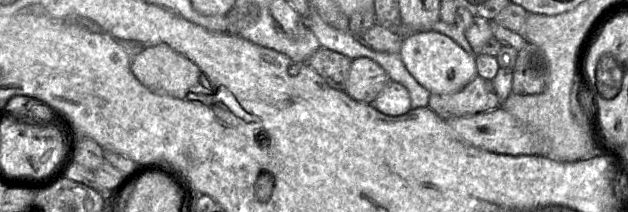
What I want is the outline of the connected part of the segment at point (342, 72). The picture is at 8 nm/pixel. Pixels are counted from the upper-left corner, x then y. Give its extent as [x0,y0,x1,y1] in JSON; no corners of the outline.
[306,47,351,91]

